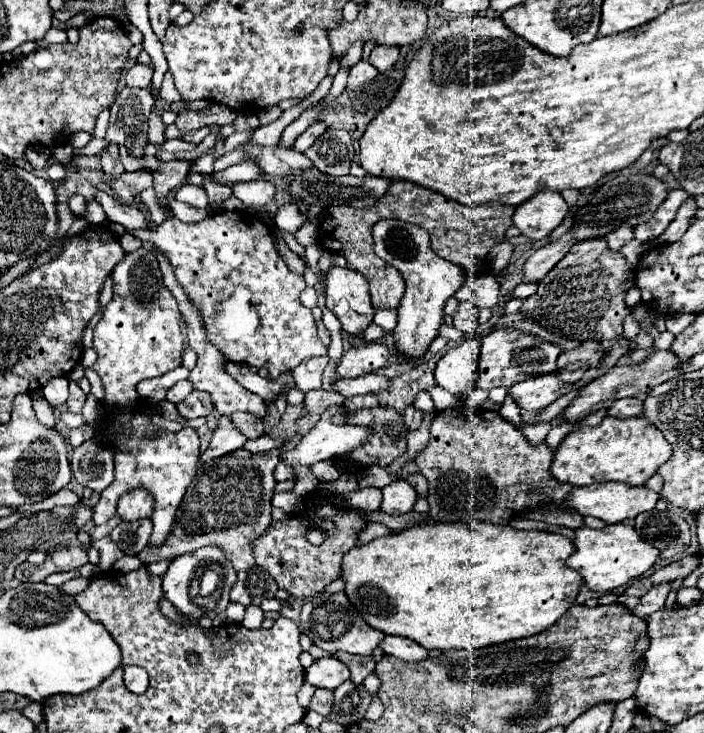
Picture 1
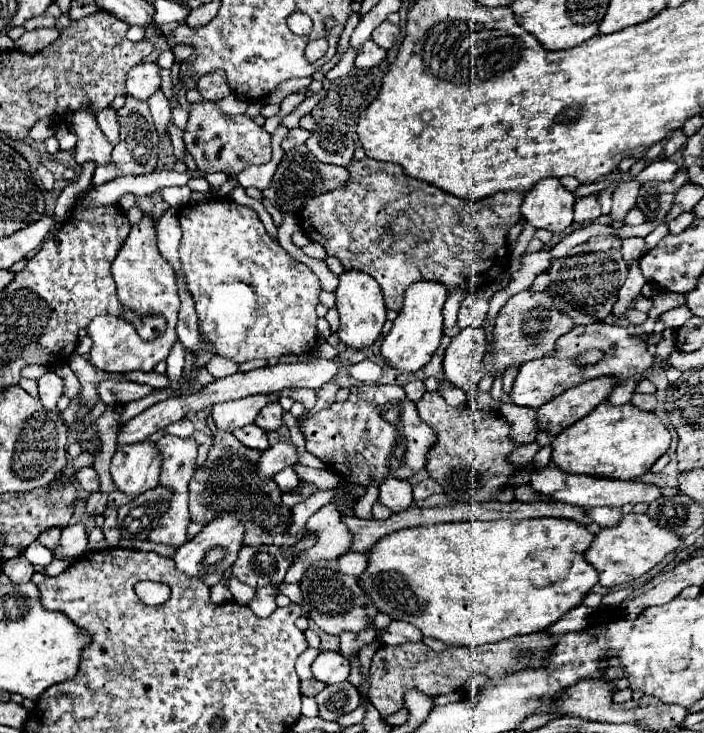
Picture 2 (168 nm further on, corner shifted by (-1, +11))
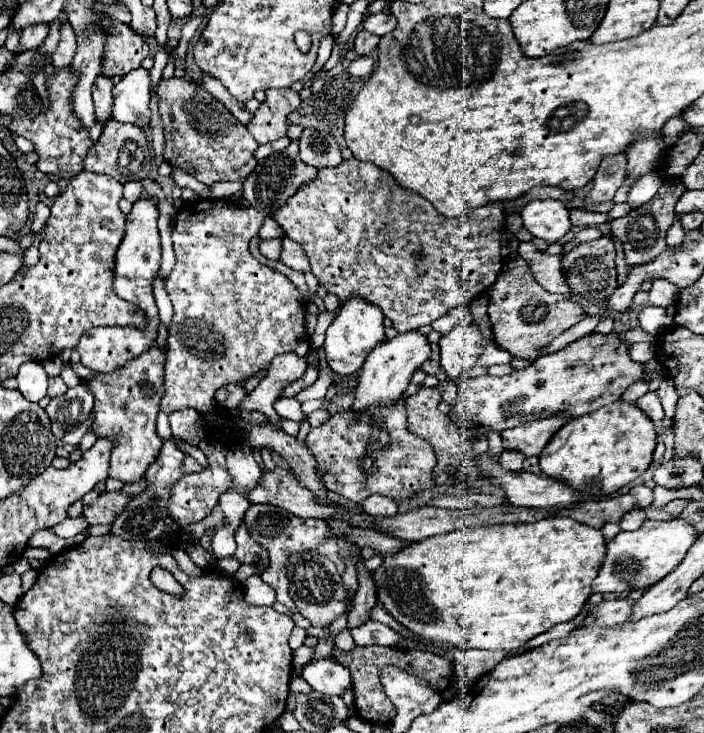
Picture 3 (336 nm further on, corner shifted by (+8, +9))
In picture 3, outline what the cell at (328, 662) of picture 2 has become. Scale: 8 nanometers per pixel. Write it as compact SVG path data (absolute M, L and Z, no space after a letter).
M330 658L308 662L302 670L302 678L316 692L322 692L322 694L328 694L328 696L332 696L332 694L340 696L352 684L348 668L330 660Z

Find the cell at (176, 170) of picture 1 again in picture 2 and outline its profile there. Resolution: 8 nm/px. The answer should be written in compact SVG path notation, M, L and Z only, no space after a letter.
M155 92L155 96L151 96L149 100L149 108L151 108L151 116L155 120L155 126L157 126L157 132L163 132L165 128L168 128L172 122L171 108L169 108L169 102L167 98L163 96L163 92Z

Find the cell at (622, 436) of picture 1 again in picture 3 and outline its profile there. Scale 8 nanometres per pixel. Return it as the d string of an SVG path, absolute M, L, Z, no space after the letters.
M618 400L610 406L584 414L582 418L568 420L566 426L562 426L562 430L558 430L558 434L554 434L554 438L550 440L550 446L546 446L538 458L540 458L540 468L546 476L564 480L566 484L570 484L584 496L594 498L594 496L612 494L612 492L620 490L622 486L630 484L632 480L636 480L638 476L642 476L652 462L654 448L656 448L654 422L650 418L646 418L646 414L636 404Z

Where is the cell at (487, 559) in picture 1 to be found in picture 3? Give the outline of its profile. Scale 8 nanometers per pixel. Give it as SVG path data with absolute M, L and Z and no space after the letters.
M560 516L530 524L472 526L412 542L396 554L382 556L384 562L372 572L372 578L384 610L416 636L456 648L510 652L548 628L580 614L592 594L592 580L602 564L604 546L606 540L600 530Z

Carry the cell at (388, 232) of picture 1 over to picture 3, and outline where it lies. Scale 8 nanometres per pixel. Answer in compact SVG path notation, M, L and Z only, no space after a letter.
M410 330L406 334L398 334L392 340L386 340L378 344L366 358L362 370L360 370L360 380L356 388L356 400L354 400L354 410L360 412L372 404L380 402L394 402L402 398L412 374L430 358L430 342L420 330Z

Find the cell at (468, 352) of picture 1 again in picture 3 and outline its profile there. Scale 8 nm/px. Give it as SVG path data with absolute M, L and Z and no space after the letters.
M458 324L440 340L440 366L452 382L466 376L486 346L476 324Z

